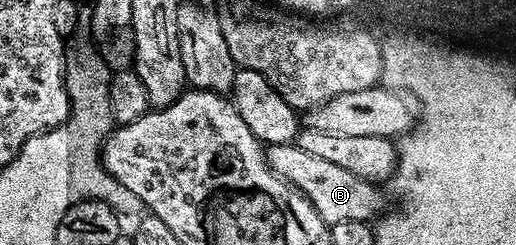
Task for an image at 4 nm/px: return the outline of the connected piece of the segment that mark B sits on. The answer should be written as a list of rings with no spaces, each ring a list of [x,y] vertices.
[[[294,143],[267,146],[266,156],[268,166],[278,176],[285,177],[291,185],[301,189],[310,203],[314,203],[318,215],[322,215],[322,219],[330,227],[334,223],[347,223],[350,219],[372,223],[385,212],[384,193],[380,190],[383,188],[379,184],[364,181],[335,163],[309,155]]]

